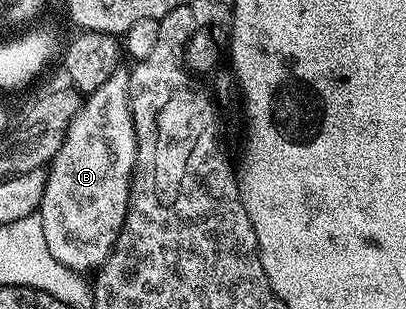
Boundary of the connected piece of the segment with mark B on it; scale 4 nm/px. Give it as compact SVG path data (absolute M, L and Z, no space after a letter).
M119 67L93 93L84 98L81 109L75 115L63 147L49 162L43 187L43 199L39 216L43 223L43 239L47 239L47 251L56 261L82 275L92 274L113 253L113 244L125 226L125 217L129 213L129 199L133 192L133 168L137 162L137 140L135 123L129 106L130 70Z

